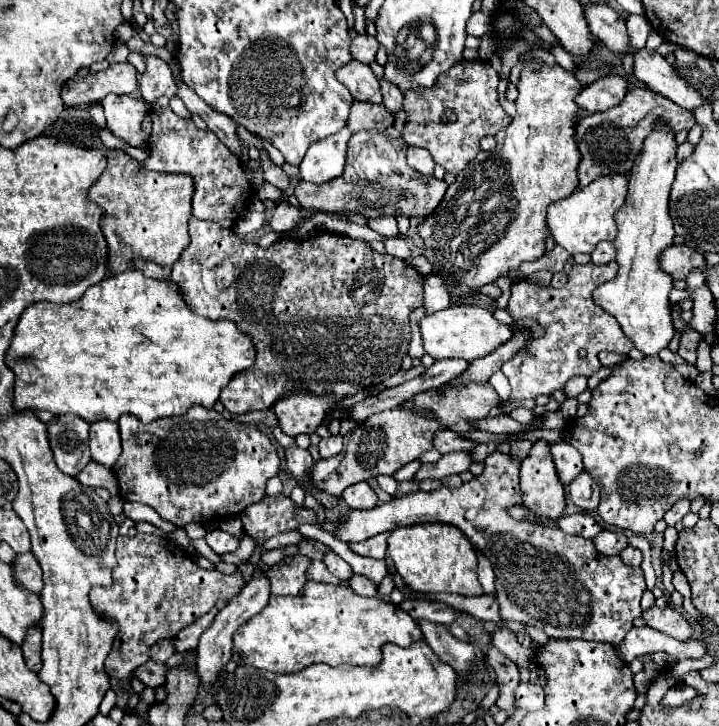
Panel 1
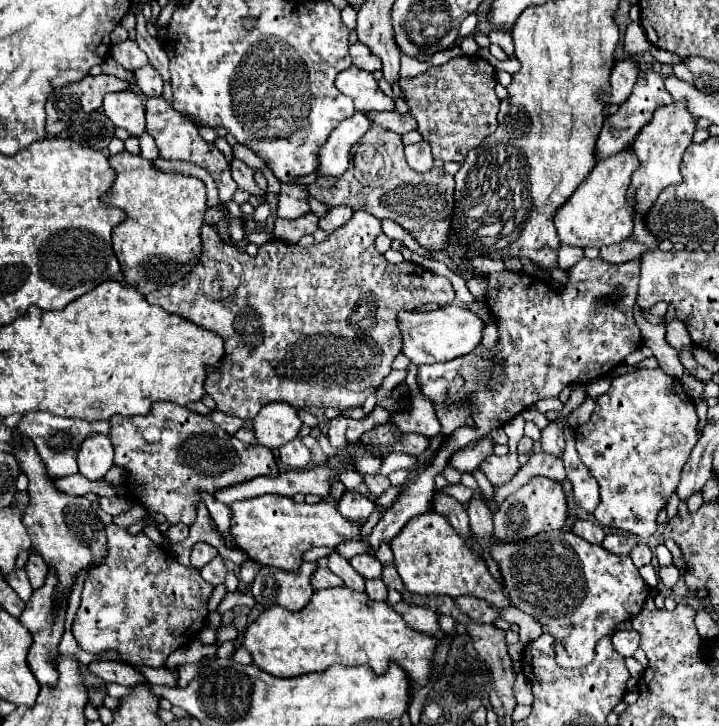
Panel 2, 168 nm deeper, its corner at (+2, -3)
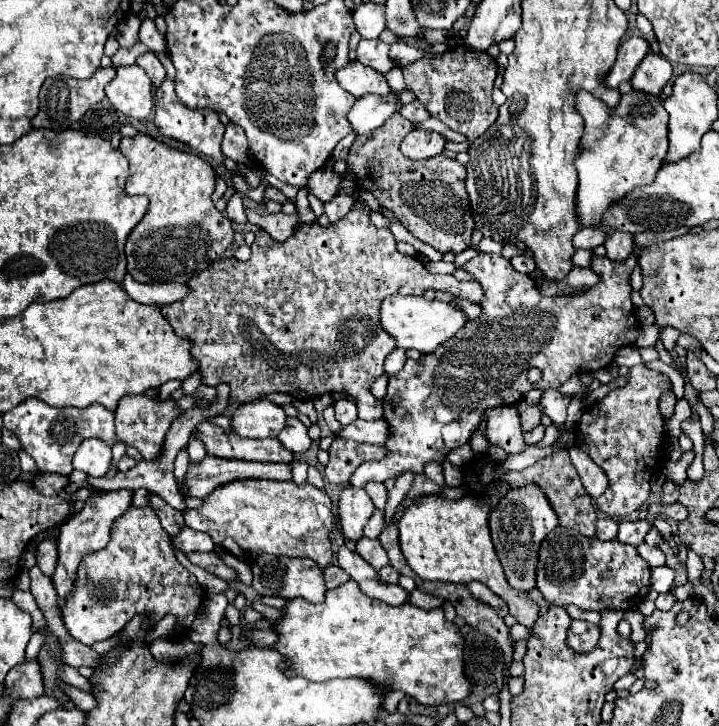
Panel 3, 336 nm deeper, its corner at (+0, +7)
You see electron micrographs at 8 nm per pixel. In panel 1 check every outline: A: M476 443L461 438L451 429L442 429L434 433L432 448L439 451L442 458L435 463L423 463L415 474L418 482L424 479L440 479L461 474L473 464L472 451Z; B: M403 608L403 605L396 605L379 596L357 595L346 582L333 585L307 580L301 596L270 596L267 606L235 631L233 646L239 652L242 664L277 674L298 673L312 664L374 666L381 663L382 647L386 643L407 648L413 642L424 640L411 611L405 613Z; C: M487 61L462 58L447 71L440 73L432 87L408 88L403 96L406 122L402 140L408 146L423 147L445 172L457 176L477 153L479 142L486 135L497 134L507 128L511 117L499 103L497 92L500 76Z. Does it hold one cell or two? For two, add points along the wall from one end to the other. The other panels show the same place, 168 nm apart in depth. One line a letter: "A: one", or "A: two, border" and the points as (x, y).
A: two, border (471, 452), (453, 450), (442, 456)
B: one
C: one

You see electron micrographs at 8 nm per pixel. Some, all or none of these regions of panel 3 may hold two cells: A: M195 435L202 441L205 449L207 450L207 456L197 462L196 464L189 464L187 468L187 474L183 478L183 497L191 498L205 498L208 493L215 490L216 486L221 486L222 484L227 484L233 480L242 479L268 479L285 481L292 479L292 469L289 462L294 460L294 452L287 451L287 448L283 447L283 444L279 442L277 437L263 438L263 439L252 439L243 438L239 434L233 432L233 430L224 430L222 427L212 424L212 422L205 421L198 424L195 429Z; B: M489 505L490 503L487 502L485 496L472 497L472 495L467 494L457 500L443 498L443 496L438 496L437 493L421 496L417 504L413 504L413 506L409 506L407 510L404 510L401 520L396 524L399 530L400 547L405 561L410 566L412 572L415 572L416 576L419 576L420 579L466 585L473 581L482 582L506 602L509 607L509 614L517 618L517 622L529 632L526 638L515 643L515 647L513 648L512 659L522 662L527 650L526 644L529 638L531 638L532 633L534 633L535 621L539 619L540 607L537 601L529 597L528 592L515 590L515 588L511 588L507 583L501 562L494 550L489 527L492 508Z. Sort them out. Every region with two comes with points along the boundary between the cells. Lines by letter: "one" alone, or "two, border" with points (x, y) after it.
A: two, border (207, 455), (248, 460), (288, 463)
B: one

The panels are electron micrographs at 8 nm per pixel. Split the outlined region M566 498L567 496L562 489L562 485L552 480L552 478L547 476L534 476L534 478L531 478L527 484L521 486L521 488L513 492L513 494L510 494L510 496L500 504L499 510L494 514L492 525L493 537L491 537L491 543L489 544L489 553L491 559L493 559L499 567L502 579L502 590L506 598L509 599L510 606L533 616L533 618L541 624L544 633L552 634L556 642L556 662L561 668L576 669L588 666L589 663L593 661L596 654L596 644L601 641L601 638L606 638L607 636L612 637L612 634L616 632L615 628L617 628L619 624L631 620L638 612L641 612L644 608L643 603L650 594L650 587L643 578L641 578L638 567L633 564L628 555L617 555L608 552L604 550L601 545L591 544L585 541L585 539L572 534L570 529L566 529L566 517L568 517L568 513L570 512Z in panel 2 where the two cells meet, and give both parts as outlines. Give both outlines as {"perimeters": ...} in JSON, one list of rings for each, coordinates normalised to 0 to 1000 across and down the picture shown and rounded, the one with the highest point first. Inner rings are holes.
{"perimeters":[[[[743,656],[722,675],[709,680],[686,711],[686,740],[697,747],[716,747],[787,726],[790,712],[789,683],[782,668],[761,656]]],[[[787,726],[775,731],[768,730],[750,734],[740,741],[732,741],[732,744],[716,747],[702,748],[691,745],[688,740],[683,740],[680,762],[683,770],[686,770],[694,781],[694,788],[697,789],[698,798],[698,813],[700,817],[702,817],[704,824],[708,825],[709,835],[713,835],[722,839],[725,843],[732,843],[733,846],[741,848],[741,851],[744,851],[744,854],[752,860],[755,871],[759,873],[768,873],[769,879],[772,879],[773,912],[777,917],[780,917],[780,920],[801,921],[818,917],[828,905],[830,884],[834,884],[836,879],[843,879],[844,876],[851,877],[851,873],[857,871],[855,865],[858,865],[861,860],[878,854],[885,846],[887,846],[887,843],[892,843],[892,840],[896,837],[894,831],[904,818],[903,806],[900,806],[894,796],[892,796],[887,781],[880,777],[878,769],[873,764],[858,764],[846,760],[844,758],[840,758],[836,751],[822,749],[821,747],[814,745],[814,742],[796,736],[793,729],[787,729]]]]}

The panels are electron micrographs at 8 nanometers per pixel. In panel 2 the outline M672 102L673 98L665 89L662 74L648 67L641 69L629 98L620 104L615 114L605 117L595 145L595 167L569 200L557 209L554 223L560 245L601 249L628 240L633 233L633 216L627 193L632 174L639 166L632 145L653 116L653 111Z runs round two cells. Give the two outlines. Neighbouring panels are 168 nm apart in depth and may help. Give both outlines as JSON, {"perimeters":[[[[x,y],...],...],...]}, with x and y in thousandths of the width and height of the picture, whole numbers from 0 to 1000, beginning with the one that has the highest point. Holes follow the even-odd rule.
{"perimeters":[[[[901,92],[892,95],[875,135],[866,143],[862,143],[855,157],[847,157],[841,161],[840,172],[832,185],[828,200],[826,215],[829,223],[853,216],[855,212],[879,202],[885,187],[889,186],[894,174],[908,160],[908,153],[919,146],[929,146],[935,140],[937,140],[936,135],[925,123],[921,102],[915,102],[910,96],[901,95]]],[[[879,202],[829,223],[816,248],[775,288],[771,307],[779,337],[836,343],[873,331],[880,321],[880,298],[872,266],[879,240],[887,229]]]]}

